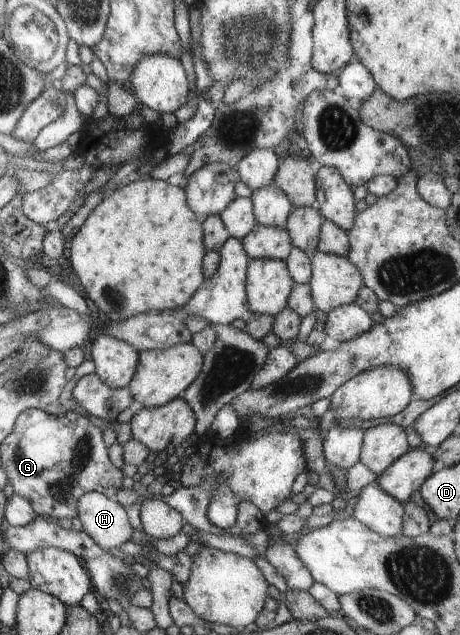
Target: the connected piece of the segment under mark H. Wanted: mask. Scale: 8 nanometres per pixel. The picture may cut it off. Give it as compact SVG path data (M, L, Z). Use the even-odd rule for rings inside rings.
M92 491L83 494L77 504L77 517L98 546L120 552L120 546L132 542L135 529L126 515L126 508L105 494Z

